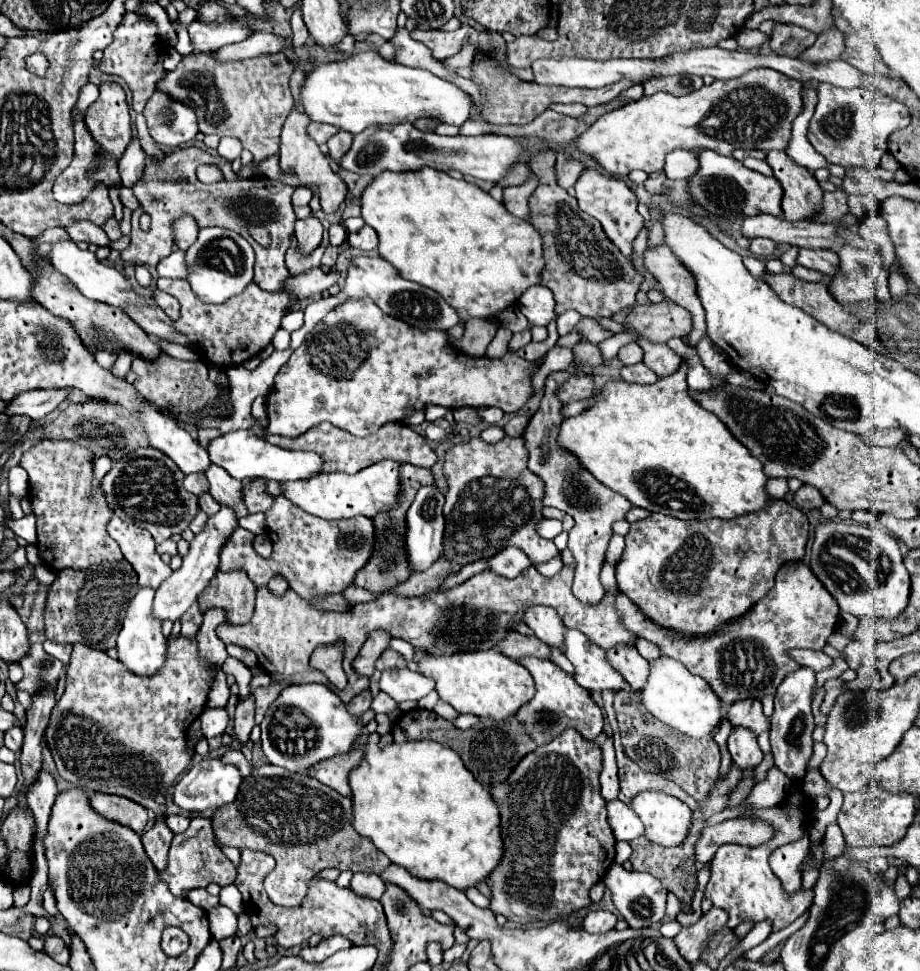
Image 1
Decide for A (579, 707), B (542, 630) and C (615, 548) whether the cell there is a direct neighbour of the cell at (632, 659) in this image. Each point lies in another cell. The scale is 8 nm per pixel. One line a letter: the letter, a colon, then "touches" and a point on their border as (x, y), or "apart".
A: apart
B: apart
C: apart

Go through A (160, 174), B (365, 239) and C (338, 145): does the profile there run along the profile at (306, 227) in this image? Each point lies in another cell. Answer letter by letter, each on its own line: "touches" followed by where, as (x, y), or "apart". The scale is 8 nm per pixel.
A: touches (294, 227)
B: apart
C: apart

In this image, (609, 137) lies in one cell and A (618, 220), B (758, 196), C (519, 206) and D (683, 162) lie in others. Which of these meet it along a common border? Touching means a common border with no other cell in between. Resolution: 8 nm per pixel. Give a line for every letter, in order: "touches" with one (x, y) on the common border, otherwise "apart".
A: touches (613, 175)
B: touches (714, 152)
C: apart
D: touches (677, 148)

